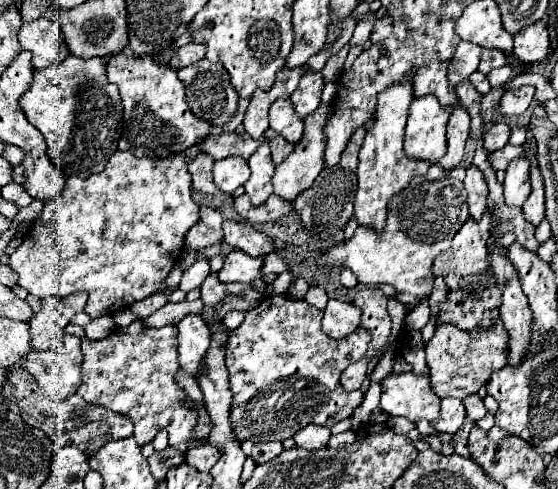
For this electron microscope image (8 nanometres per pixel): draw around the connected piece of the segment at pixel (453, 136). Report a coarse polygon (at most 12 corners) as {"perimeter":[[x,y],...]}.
{"perimeter":[[457,108],[447,122],[443,170],[459,166],[469,136],[469,114]]}

